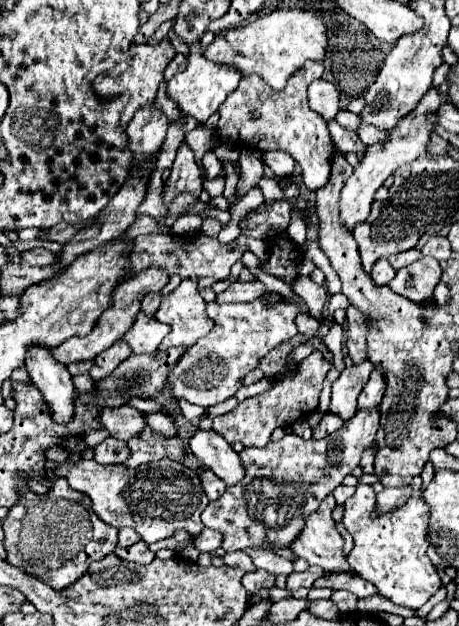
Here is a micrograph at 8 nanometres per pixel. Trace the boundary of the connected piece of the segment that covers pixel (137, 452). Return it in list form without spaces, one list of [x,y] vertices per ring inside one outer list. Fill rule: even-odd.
[[[149,427],[143,431],[143,435],[129,441],[129,449],[131,449],[131,457],[125,461],[127,467],[139,467],[151,461],[159,461],[163,457],[183,463],[187,453],[187,447],[177,435],[165,439],[163,435],[157,435]]]

